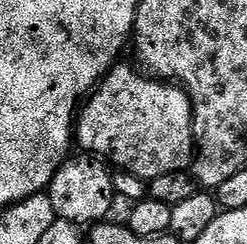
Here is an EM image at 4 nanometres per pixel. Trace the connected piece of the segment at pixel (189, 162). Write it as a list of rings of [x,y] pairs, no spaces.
[[[125,61],[118,62],[109,70],[97,84],[95,90],[84,100],[83,106],[78,110],[75,120],[75,143],[82,152],[96,155],[108,161],[114,168],[135,173],[135,177],[143,180],[151,180],[155,177],[163,177],[163,173],[175,173],[176,171],[189,171],[193,165],[195,148],[193,145],[193,102],[189,99],[189,92],[184,87],[173,81],[162,81],[156,77],[150,77],[140,70],[132,71]]]

